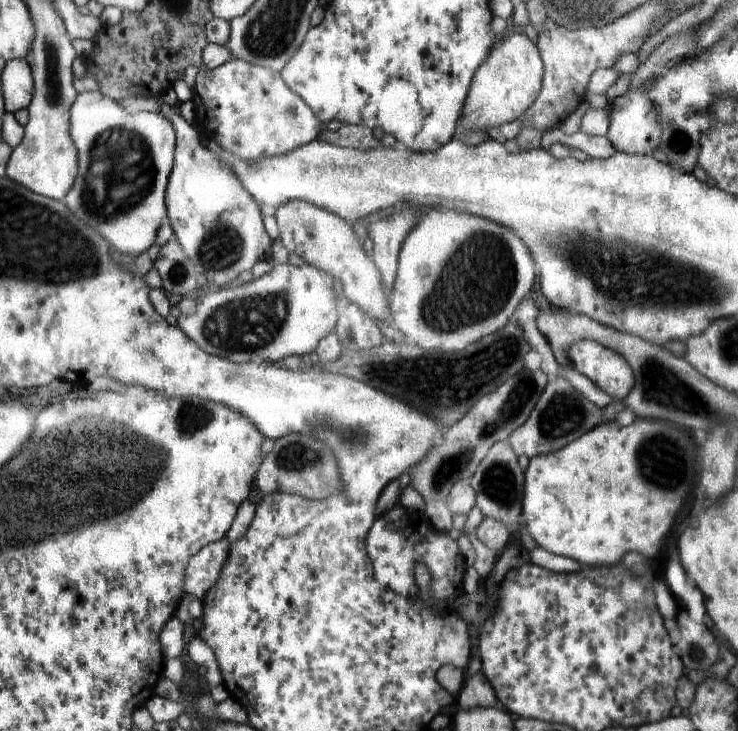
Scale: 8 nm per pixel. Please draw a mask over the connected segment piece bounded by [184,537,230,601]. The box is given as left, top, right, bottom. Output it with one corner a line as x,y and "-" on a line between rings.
226,537
206,545
190,558
185,570
184,591
203,601
206,592
218,582
220,570
228,560
230,544

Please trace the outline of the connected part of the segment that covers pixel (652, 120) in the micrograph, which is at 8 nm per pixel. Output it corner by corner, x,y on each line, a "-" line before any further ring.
648,88
629,90
623,96
618,96
610,104
610,128
606,137
616,151
625,154
657,155
660,144
661,123
658,120
658,110
652,98
648,96

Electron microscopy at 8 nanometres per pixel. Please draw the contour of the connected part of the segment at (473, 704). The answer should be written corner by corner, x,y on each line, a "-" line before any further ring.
483,672
465,675
461,690
456,695
456,704
462,710
498,706
498,698

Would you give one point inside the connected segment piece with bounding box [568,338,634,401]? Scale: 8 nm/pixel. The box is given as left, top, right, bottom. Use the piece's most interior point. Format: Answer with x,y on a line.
611,374

